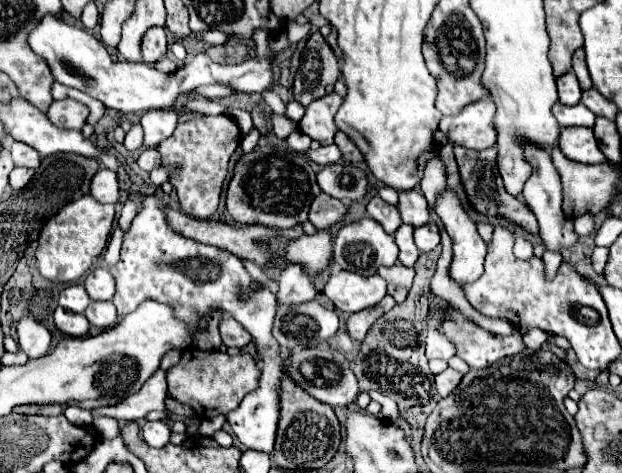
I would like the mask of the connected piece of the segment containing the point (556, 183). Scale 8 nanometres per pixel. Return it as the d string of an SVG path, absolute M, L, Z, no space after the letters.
M523 144L523 148L527 148L527 160L531 160L531 176L523 188L523 196L525 202L529 204L531 212L537 216L539 222L539 234L541 240L545 242L545 246L549 250L561 250L561 248L569 248L577 244L577 234L573 232L573 220L567 218L561 210L561 180L559 174L555 170L555 166L551 164L551 154L547 148L535 148L535 144Z

